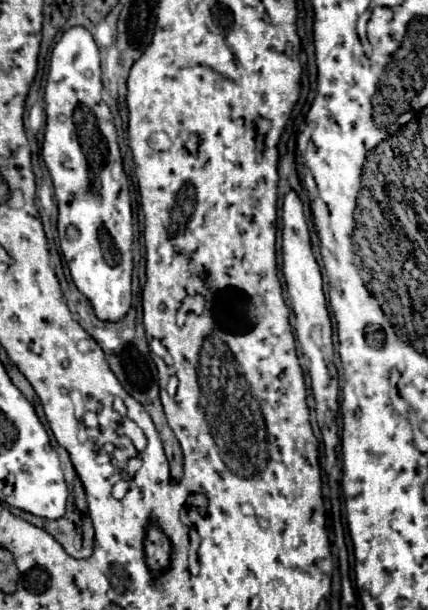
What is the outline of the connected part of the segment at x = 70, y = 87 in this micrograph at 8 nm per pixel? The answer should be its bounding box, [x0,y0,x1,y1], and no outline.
[43,27,134,321]

